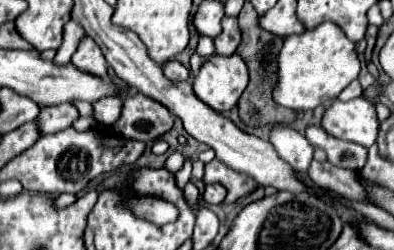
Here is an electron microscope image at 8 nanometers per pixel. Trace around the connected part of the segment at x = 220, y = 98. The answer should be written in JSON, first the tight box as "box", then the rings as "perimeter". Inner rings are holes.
{"box":[193,53,247,113],"perimeter":[[[215,53],[201,65],[197,79],[193,81],[193,91],[203,103],[221,113],[237,105],[247,83],[247,65],[237,53],[229,57]]]}

